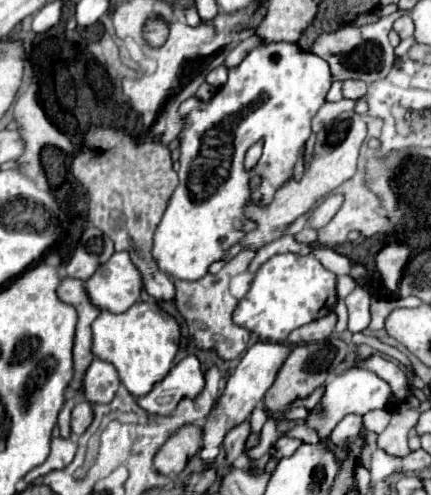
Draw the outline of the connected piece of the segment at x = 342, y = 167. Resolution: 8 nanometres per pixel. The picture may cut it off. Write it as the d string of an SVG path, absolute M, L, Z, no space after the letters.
M347 112L345 116L339 116L331 122L327 122L323 132L317 132L313 158L311 158L309 166L305 168L301 180L289 178L289 182L285 182L285 186L281 186L275 192L271 204L267 204L267 206L259 206L259 198L257 198L257 202L247 202L245 218L255 222L257 226L249 234L245 234L239 244L245 250L253 250L253 248L261 248L261 246L281 238L285 234L287 226L291 222L295 222L299 216L305 216L307 212L311 212L319 198L323 198L325 194L329 194L337 186L341 186L345 180L349 180L357 170L357 156L359 156L359 148L361 148L365 136L367 136L367 124L355 112Z

